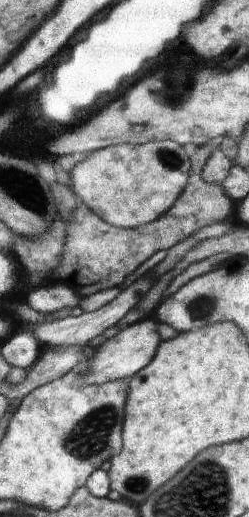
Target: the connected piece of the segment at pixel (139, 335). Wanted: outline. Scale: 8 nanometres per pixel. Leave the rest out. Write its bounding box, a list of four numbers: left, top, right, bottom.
[86,316,162,384]

